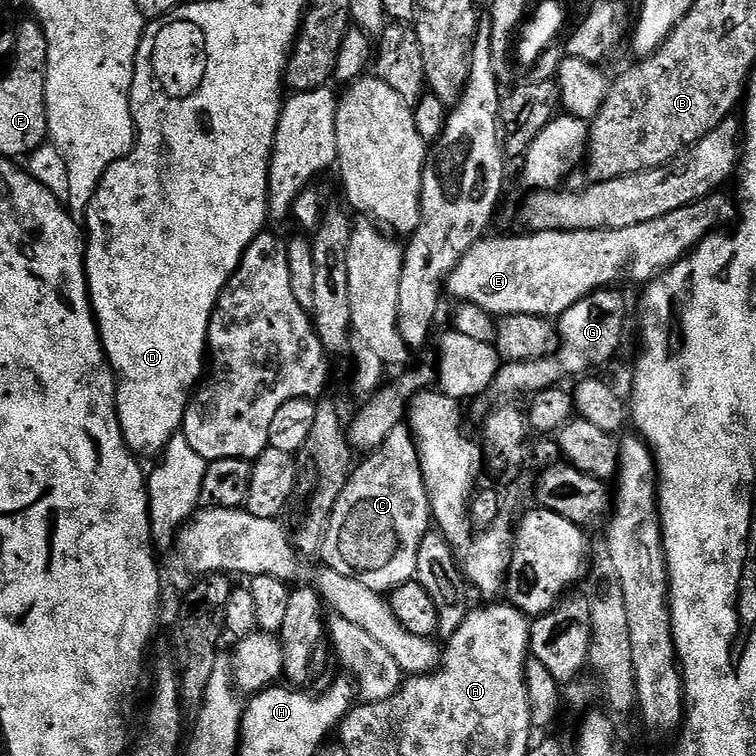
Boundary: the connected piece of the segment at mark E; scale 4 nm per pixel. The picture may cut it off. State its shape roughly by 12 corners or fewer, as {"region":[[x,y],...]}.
{"region":[[708,195],[626,229],[489,235],[447,295],[558,318],[644,286],[734,216]]}

